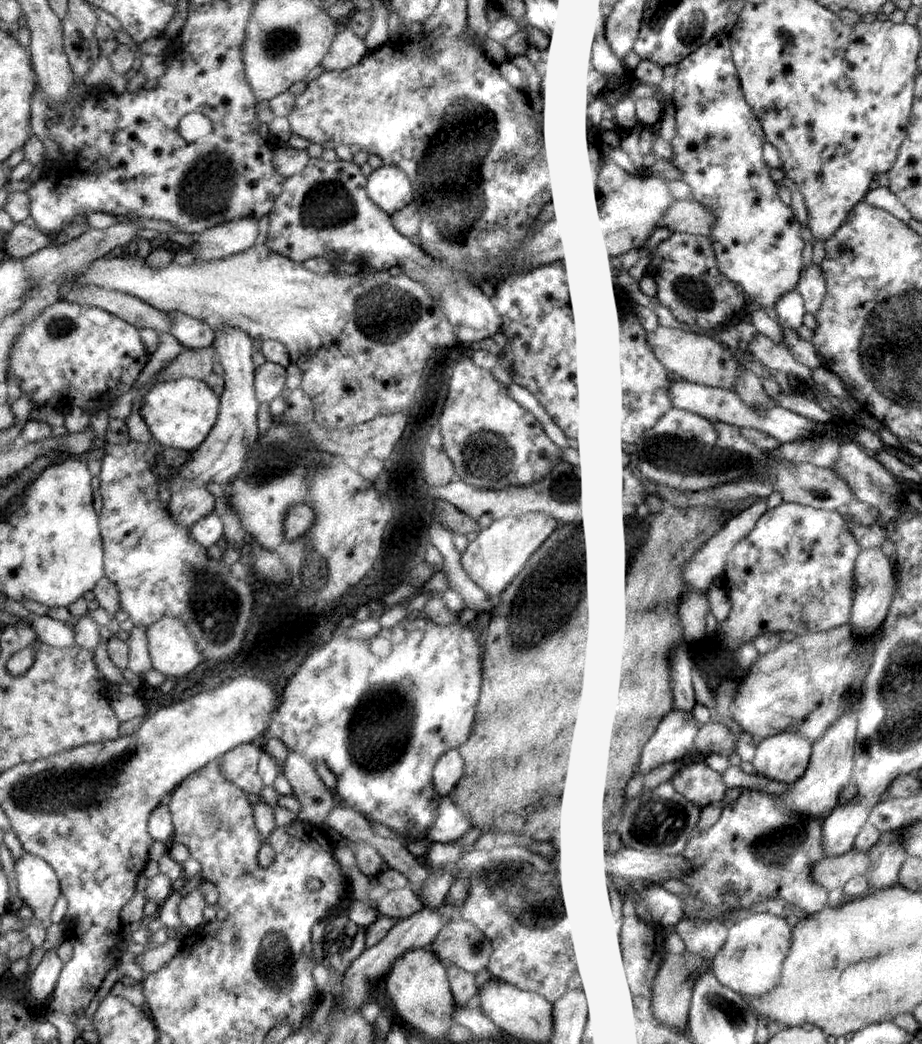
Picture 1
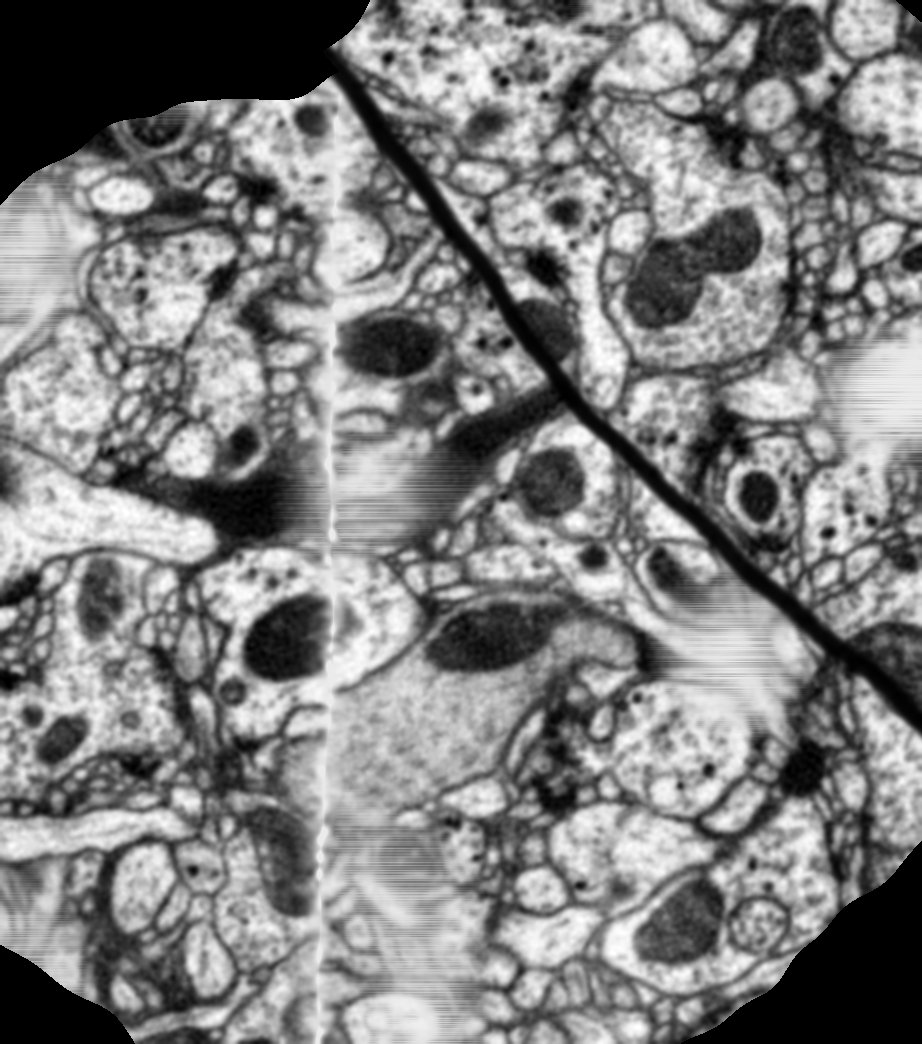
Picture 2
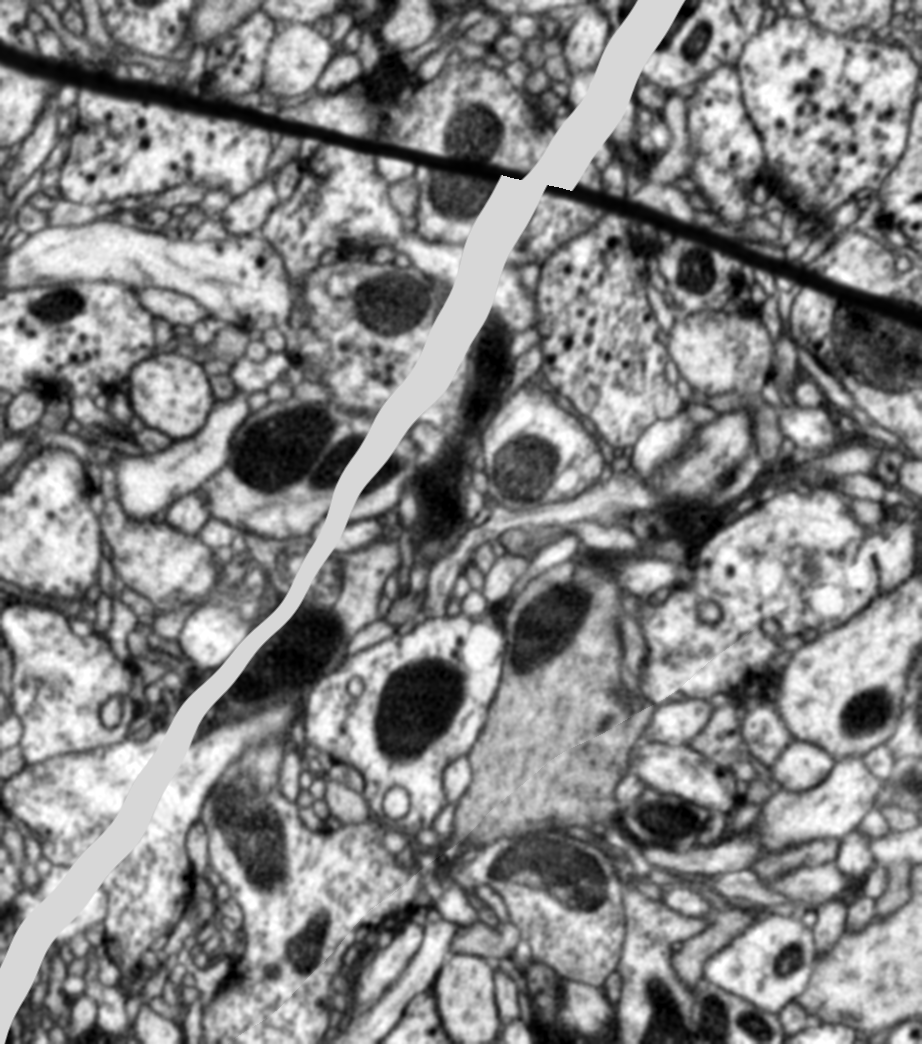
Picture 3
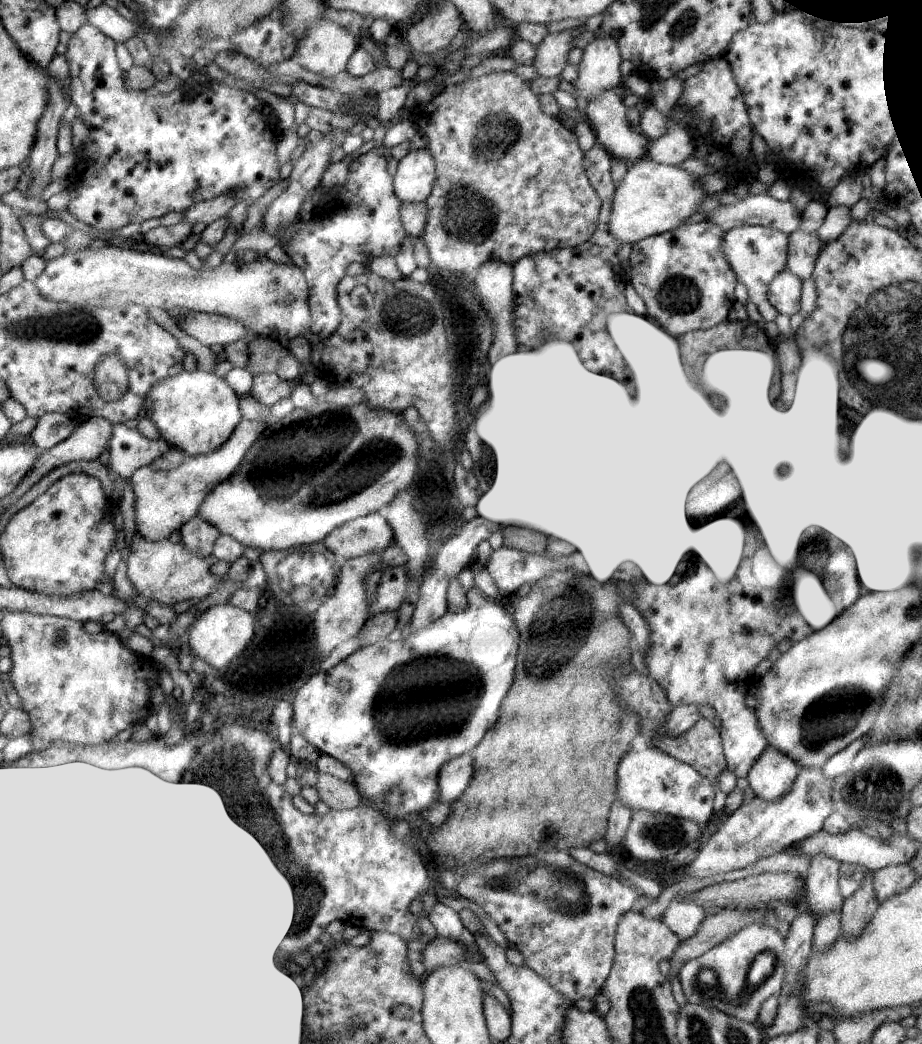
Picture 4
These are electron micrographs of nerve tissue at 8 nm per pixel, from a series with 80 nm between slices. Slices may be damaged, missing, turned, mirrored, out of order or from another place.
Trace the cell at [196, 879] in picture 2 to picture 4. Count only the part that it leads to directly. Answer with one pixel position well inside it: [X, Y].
[441, 952]

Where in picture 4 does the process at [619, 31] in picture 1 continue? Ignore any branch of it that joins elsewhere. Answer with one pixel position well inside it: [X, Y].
[600, 73]

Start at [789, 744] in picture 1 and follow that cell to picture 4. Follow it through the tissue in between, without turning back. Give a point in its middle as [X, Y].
[772, 777]

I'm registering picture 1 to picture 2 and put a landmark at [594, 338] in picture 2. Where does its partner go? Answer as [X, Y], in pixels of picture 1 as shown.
[433, 282]

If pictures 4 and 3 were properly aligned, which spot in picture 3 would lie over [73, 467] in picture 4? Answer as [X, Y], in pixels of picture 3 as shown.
[44, 449]

